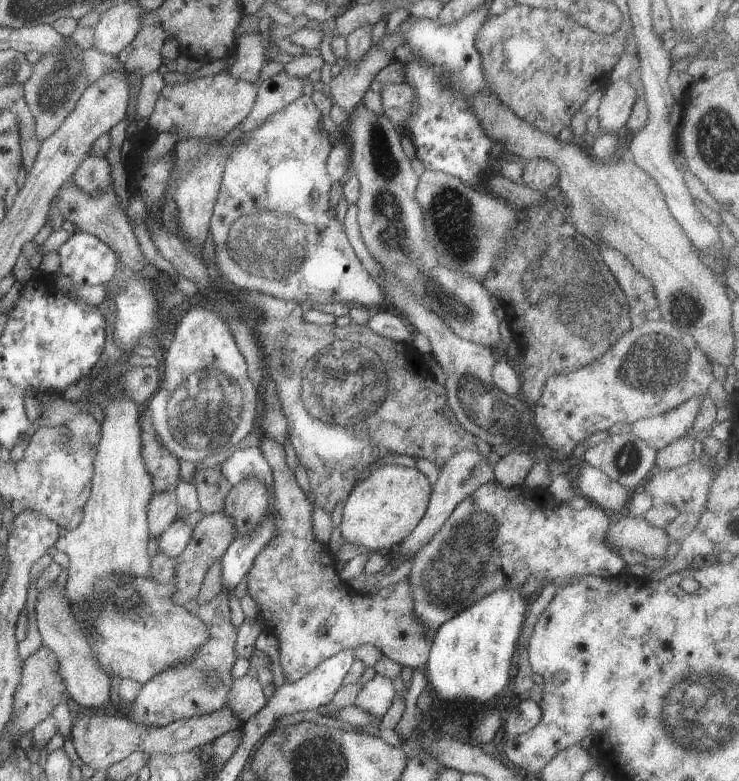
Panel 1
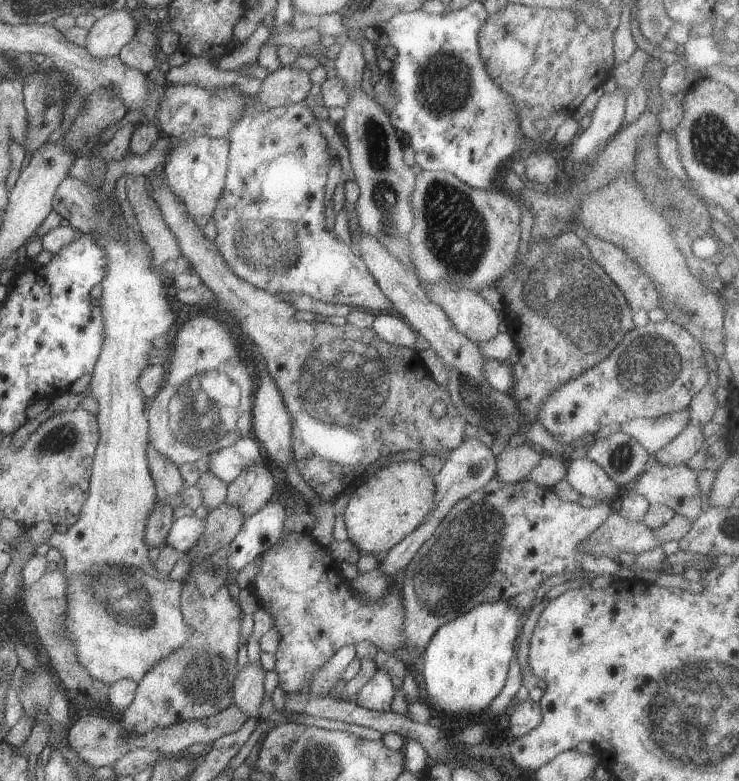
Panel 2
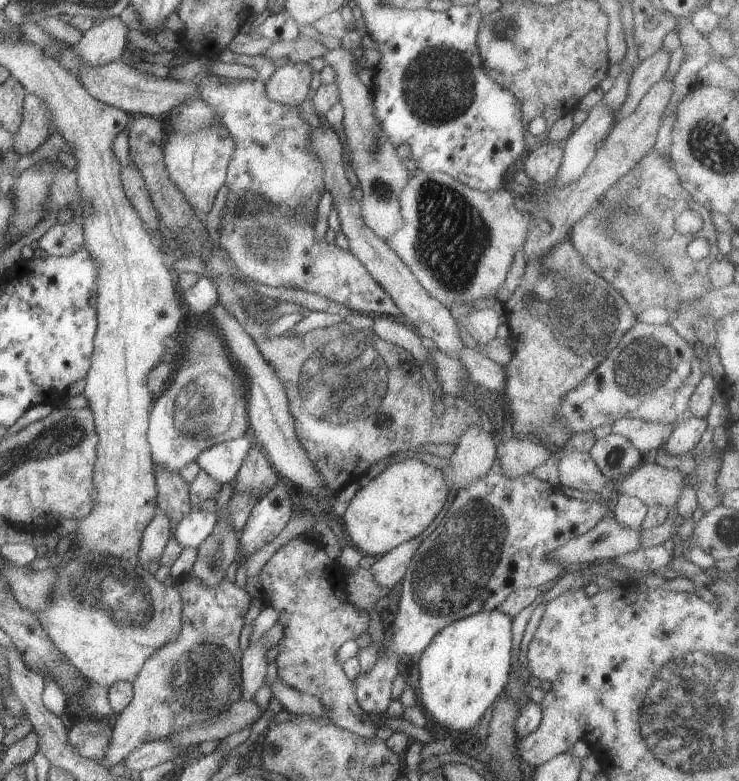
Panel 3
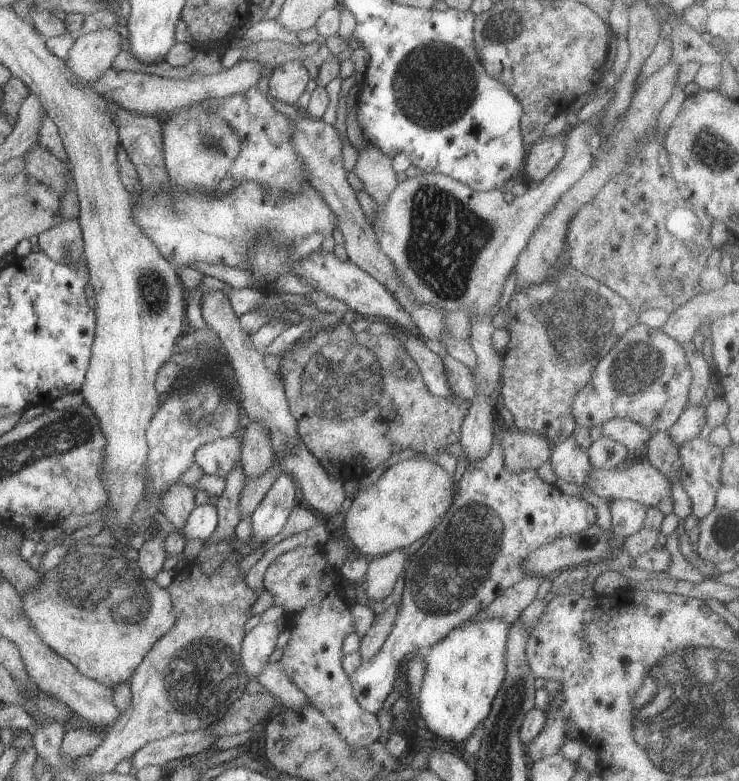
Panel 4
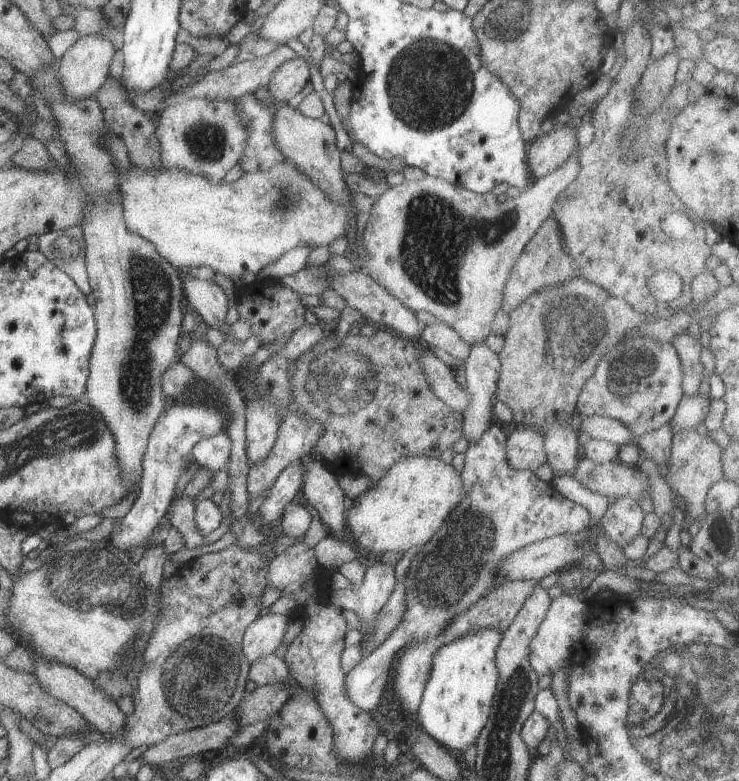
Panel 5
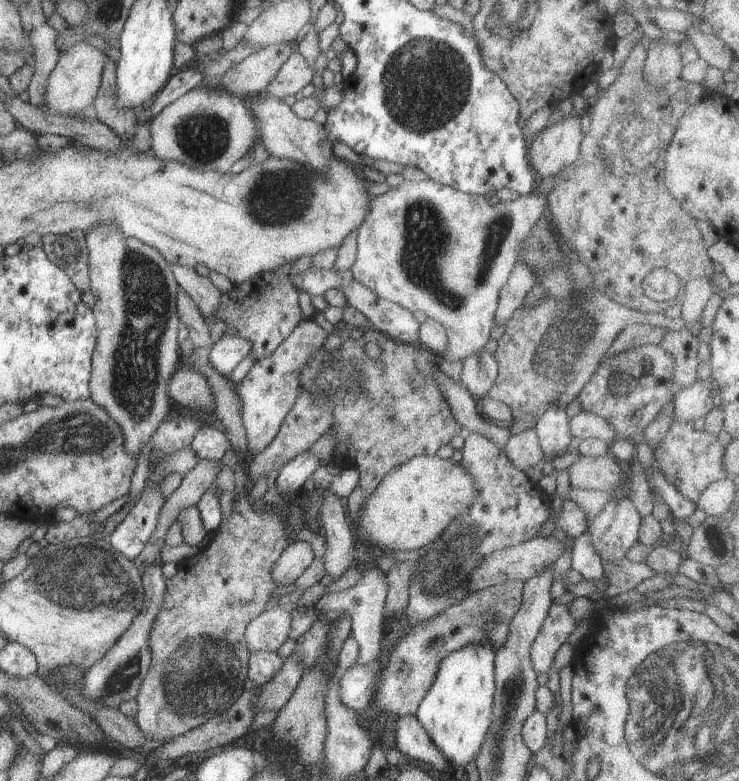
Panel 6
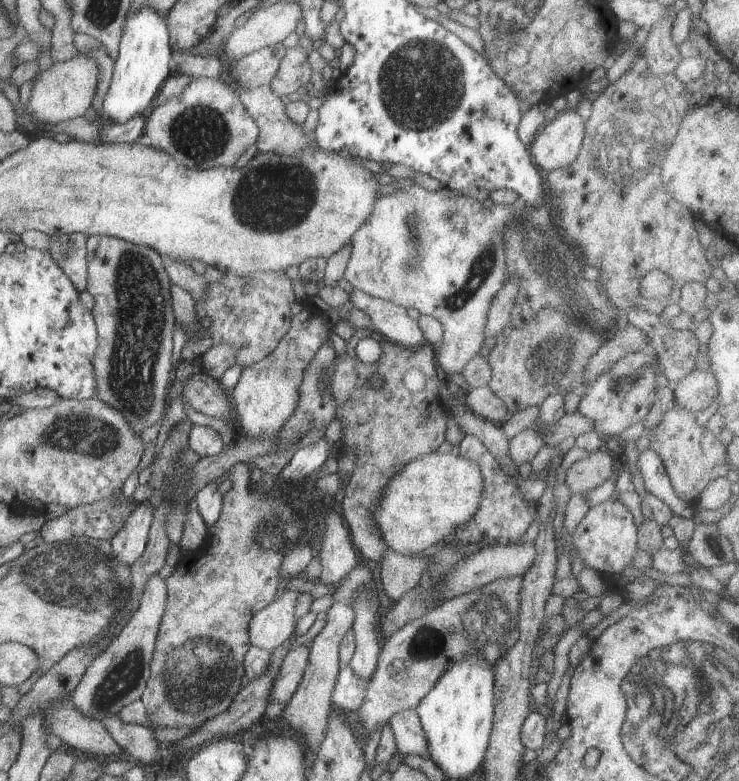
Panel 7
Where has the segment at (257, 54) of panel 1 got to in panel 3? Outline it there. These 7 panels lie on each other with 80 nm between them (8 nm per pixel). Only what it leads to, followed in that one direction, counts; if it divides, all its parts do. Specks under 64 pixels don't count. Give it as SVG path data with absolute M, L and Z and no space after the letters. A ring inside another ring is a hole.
M206 57L190 58L176 67L170 67L168 79L199 86L199 94L217 112L223 126L227 128L234 139L235 149L230 159L225 185L228 187L227 201L223 208L221 230L217 243L224 254L237 268L238 272L248 281L269 287L286 287L300 289L332 302L351 308L373 317L386 315L403 320L392 297L370 276L366 267L354 256L349 249L342 250L336 243L330 244L322 239L315 231L314 223L306 221L317 214L319 200L326 196L324 182L324 165L311 152L311 127L302 118L297 107L286 106L271 101L265 93L265 82L246 79L223 79L211 71ZM247 193L254 193L267 199L270 208L258 213L248 213L237 217L239 208Z

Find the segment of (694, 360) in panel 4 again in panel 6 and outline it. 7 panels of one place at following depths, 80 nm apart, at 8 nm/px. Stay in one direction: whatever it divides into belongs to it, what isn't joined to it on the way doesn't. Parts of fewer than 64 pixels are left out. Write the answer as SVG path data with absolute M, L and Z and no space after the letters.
M683 328L681 331L668 331L660 345L675 360L676 389L685 389L698 380L698 348L702 341L695 330Z

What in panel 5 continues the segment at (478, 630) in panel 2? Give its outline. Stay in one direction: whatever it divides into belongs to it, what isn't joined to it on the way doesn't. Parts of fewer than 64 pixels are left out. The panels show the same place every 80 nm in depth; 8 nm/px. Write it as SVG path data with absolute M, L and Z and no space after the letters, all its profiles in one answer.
M484 628L480 632L470 632L468 636L442 646L432 658L432 672L426 682L426 688L417 710L418 721L422 724L424 731L455 756L464 754L468 746L476 744L480 732L488 722L492 700L494 700L499 683L496 652L502 636L498 628Z

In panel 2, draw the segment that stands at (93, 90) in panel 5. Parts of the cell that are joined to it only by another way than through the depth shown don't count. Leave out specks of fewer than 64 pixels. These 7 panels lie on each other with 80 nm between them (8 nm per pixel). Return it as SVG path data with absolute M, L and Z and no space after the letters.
M125 8L105 14L95 20L88 31L88 52L98 58L110 58L127 46L137 31L137 22Z

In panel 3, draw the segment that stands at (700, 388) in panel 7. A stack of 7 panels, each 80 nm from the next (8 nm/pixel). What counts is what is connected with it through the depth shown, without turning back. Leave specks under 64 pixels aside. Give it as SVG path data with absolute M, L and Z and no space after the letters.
M686 416L678 421L674 432L663 444L663 451L672 456L682 456L692 452L706 428L708 428L706 419Z

